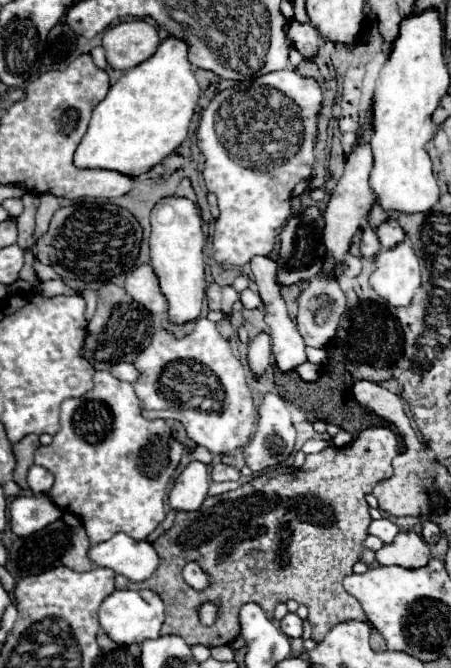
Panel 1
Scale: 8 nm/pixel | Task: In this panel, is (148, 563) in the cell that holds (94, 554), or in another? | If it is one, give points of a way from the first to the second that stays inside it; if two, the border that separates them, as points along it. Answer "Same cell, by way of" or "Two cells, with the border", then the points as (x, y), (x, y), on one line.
Same cell, by way of (108, 559), (146, 561)

